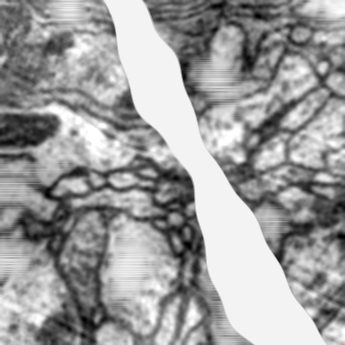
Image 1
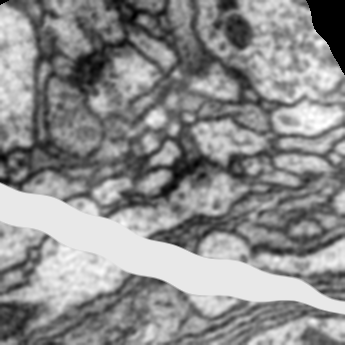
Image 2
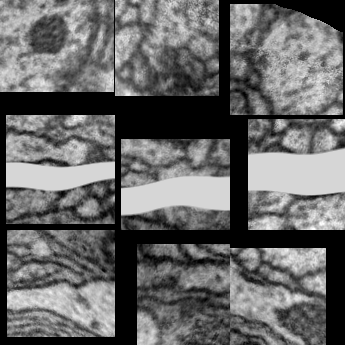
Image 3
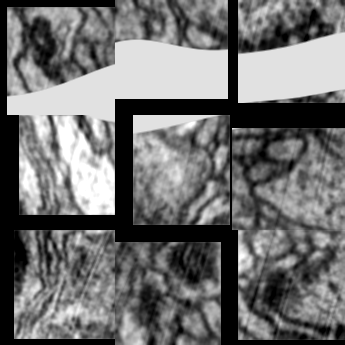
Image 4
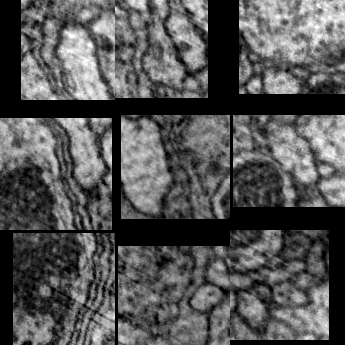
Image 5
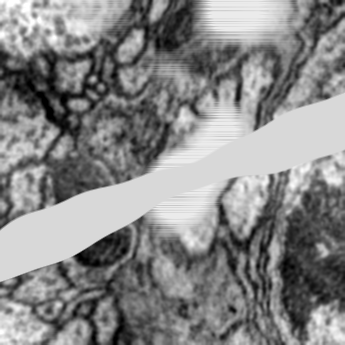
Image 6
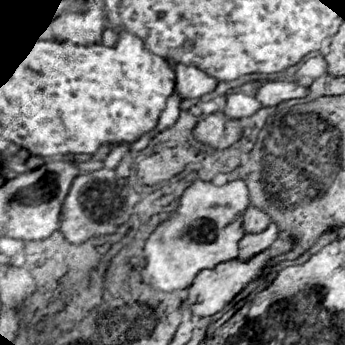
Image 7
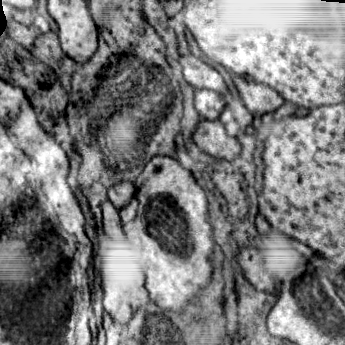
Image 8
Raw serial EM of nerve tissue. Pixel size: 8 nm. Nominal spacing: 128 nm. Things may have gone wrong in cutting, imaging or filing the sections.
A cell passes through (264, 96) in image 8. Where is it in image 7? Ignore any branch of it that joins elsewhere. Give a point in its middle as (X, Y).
(191, 83)

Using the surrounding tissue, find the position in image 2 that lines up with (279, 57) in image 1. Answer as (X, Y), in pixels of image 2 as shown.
(288, 229)

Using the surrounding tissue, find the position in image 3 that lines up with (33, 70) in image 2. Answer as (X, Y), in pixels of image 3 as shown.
(258, 77)

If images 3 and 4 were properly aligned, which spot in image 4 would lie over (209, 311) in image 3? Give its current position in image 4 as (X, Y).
(110, 260)

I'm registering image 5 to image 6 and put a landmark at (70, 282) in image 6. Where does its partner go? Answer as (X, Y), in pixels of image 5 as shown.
(264, 266)

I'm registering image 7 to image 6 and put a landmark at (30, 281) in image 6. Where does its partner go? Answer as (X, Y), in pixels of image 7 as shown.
(27, 201)

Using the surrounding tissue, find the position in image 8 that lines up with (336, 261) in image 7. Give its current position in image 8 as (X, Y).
(33, 160)

